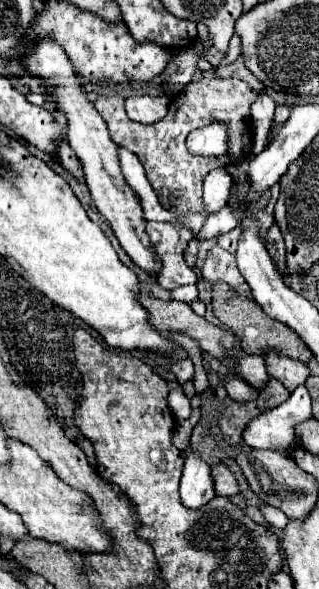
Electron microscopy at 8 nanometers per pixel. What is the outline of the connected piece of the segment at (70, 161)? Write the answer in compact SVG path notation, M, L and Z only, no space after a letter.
M62 140L59 142L59 150L57 154L65 169L67 169L77 180L84 180L84 173L81 163L67 141Z

